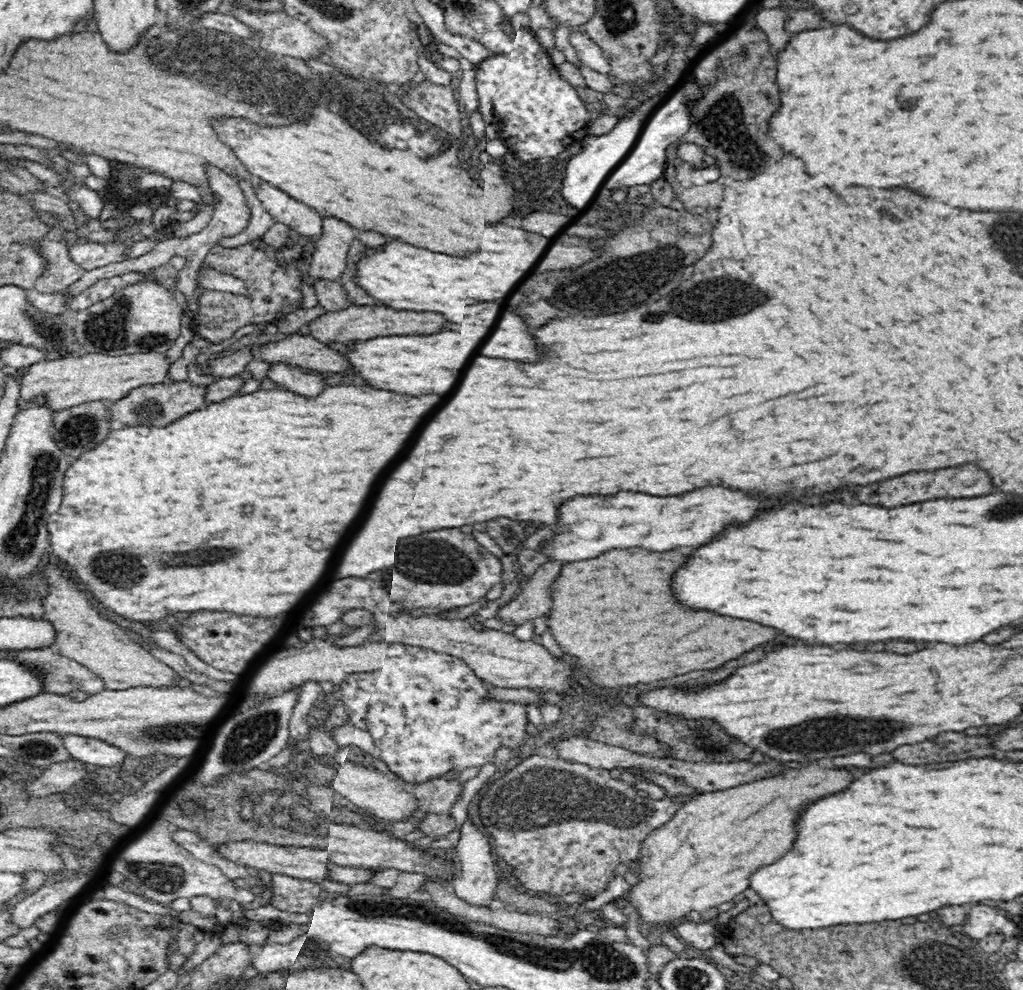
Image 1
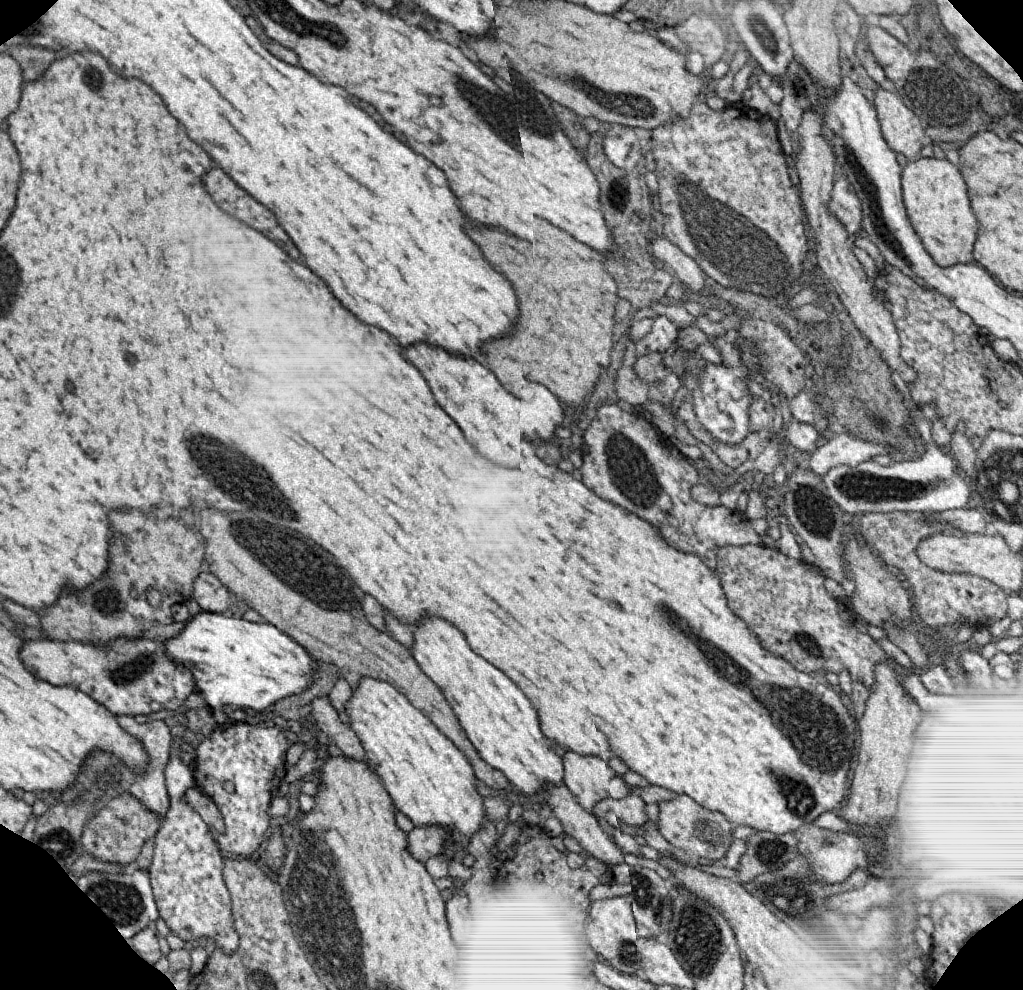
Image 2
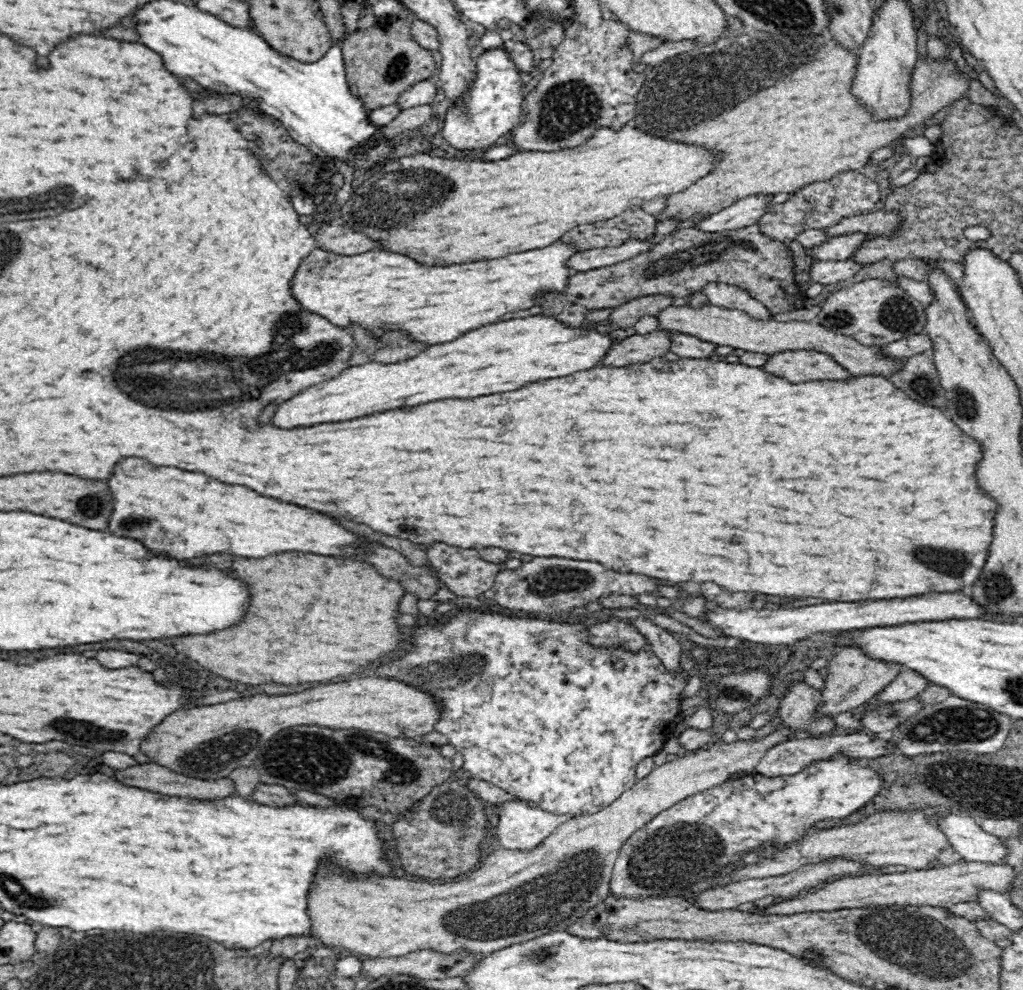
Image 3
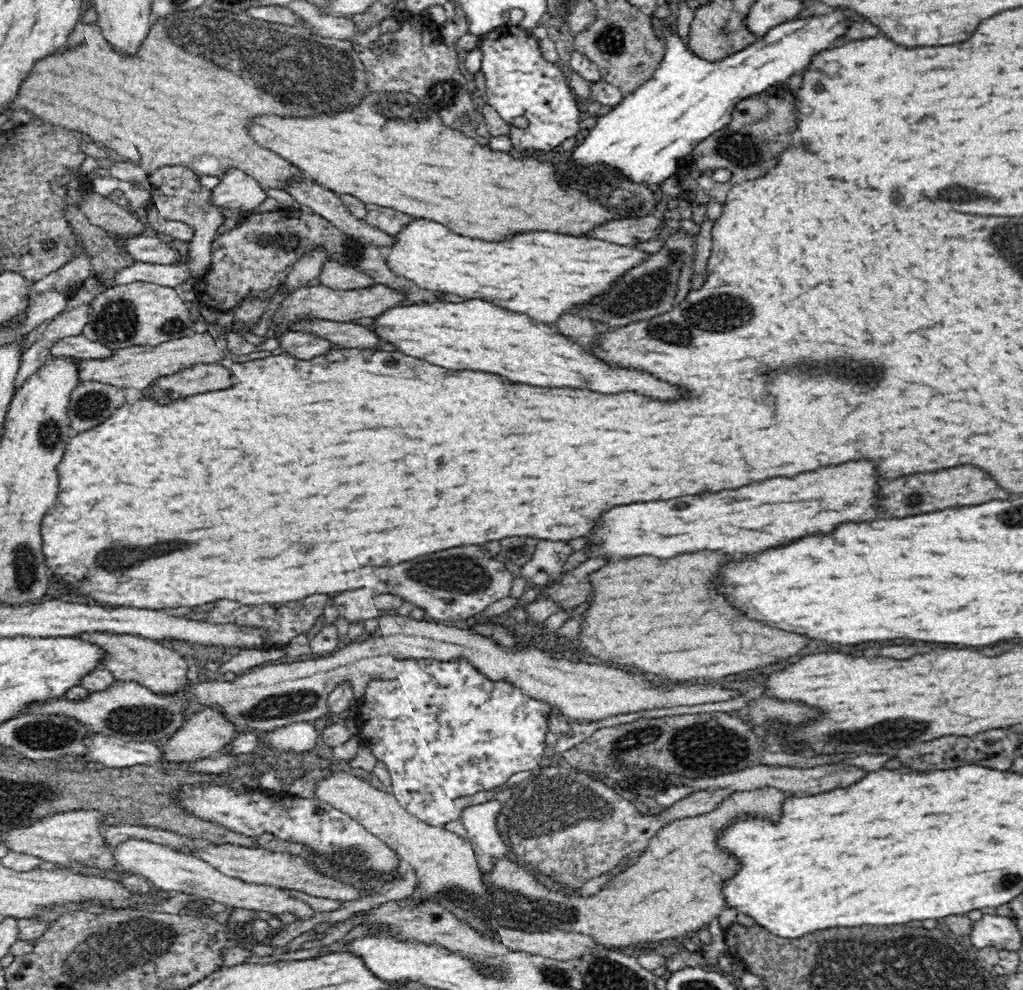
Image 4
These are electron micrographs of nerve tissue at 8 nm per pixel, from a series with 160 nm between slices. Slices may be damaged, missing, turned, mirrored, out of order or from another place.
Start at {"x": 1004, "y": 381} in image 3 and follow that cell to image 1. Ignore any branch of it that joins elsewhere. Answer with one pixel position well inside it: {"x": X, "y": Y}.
{"x": 11, "y": 526}

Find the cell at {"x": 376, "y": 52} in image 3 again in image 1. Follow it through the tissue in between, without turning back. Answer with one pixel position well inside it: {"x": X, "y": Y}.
{"x": 625, "y": 26}

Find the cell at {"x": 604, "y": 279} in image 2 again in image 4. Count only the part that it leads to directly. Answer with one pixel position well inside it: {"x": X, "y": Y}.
{"x": 659, "y": 615}

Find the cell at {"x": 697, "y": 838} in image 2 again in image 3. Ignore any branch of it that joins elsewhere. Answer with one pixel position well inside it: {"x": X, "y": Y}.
{"x": 794, "y": 367}

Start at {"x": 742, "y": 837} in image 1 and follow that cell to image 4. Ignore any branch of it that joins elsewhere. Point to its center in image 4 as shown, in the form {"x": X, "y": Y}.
{"x": 677, "y": 887}

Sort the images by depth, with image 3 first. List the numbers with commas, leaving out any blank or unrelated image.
3, 4, 1, 2

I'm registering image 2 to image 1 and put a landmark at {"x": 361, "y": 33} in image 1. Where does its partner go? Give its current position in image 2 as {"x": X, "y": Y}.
{"x": 269, "y": 952}

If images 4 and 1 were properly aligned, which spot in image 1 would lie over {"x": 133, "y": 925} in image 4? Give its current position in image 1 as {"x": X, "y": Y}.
{"x": 109, "y": 916}

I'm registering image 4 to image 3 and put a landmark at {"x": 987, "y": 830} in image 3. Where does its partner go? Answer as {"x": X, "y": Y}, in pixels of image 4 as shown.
{"x": 39, "y": 839}

